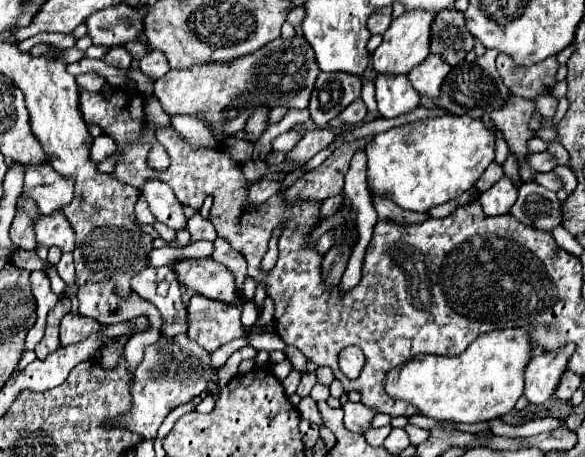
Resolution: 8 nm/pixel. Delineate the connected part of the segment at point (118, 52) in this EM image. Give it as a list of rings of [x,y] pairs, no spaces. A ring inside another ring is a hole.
[[[121,45],[121,49],[111,49],[109,55],[105,57],[105,63],[109,65],[115,65],[119,69],[129,69],[131,63],[133,63],[133,55]]]

